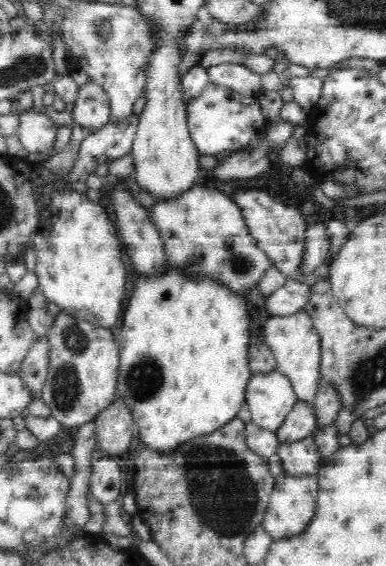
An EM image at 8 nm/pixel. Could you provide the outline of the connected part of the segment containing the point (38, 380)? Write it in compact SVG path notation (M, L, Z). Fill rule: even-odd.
M48 336L36 337L19 371L21 380L25 382L31 392L31 398L35 400L41 398L43 387L46 385L49 363Z

